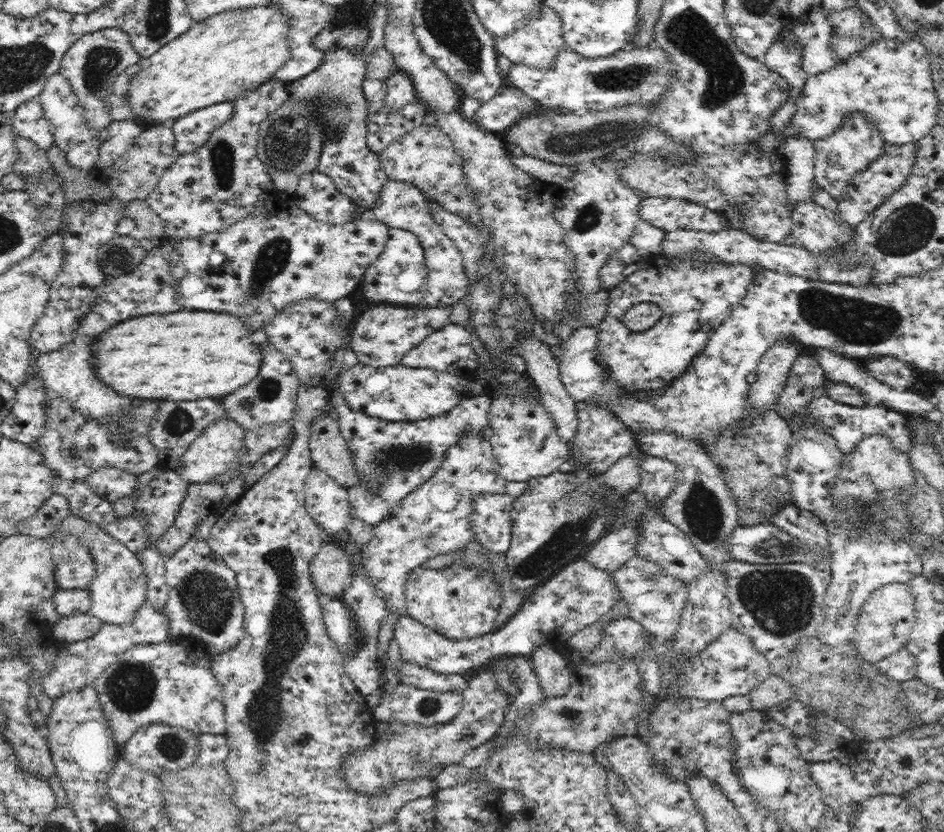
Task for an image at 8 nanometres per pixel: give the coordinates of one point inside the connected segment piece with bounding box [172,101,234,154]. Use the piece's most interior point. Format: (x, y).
(192, 130)

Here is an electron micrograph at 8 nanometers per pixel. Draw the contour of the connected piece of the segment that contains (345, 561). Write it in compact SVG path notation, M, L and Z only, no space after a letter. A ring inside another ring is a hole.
M334 540L323 544L320 552L312 558L309 571L310 580L318 592L332 598L342 595L352 575L348 555Z

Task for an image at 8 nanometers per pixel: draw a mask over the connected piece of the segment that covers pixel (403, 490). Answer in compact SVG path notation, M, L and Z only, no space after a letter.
M350 346L348 348L338 348L338 352L332 354L331 380L333 380L333 385L330 386L328 400L330 406L333 406L336 410L340 432L352 453L357 475L359 476L359 481L348 488L349 503L352 507L351 516L376 526L376 524L388 518L388 514L392 514L404 496L410 494L412 490L416 490L420 484L424 484L428 478L432 478L440 470L446 450L458 443L464 434L483 435L488 439L491 437L492 427L490 427L490 419L488 419L488 408L490 408L492 398L487 395L466 396L450 412L427 419L392 422L378 417L371 417L352 410L347 405L343 395L339 393L337 386L338 379L358 362L358 357Z

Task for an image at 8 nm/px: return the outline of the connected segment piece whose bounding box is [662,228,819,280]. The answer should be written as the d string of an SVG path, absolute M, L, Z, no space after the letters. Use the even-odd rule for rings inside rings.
M728 228L716 233L678 229L666 233L662 245L662 255L666 257L678 257L684 254L692 256L692 252L700 252L716 258L719 262L758 266L758 269L794 274L808 280L819 280L819 268L816 268L818 259L813 258L802 245L760 241L743 232L742 229Z

